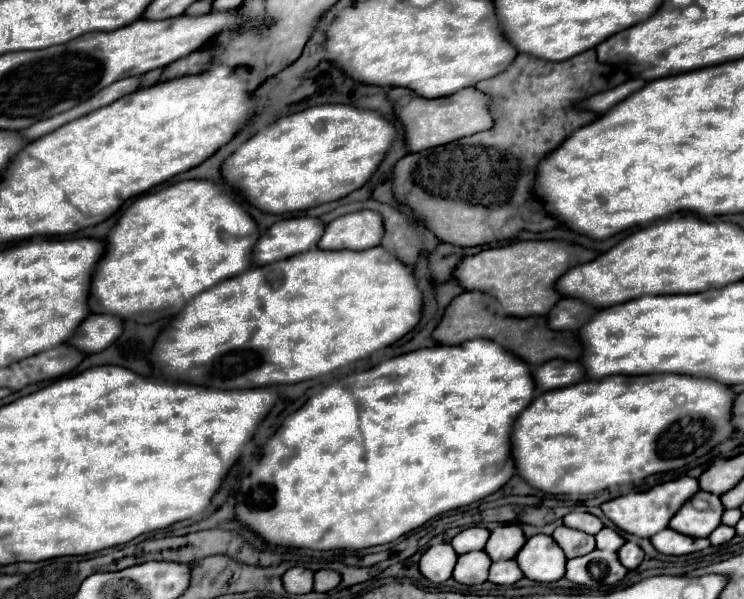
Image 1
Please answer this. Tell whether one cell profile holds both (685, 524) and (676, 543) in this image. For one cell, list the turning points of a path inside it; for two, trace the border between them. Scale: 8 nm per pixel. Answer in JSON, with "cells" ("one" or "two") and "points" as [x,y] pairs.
{"cells":"two","points":[[669,527],[672,528],[672,530],[675,530],[676,532],[680,532],[680,534],[685,534],[686,536],[693,536],[694,538],[708,537]]}

